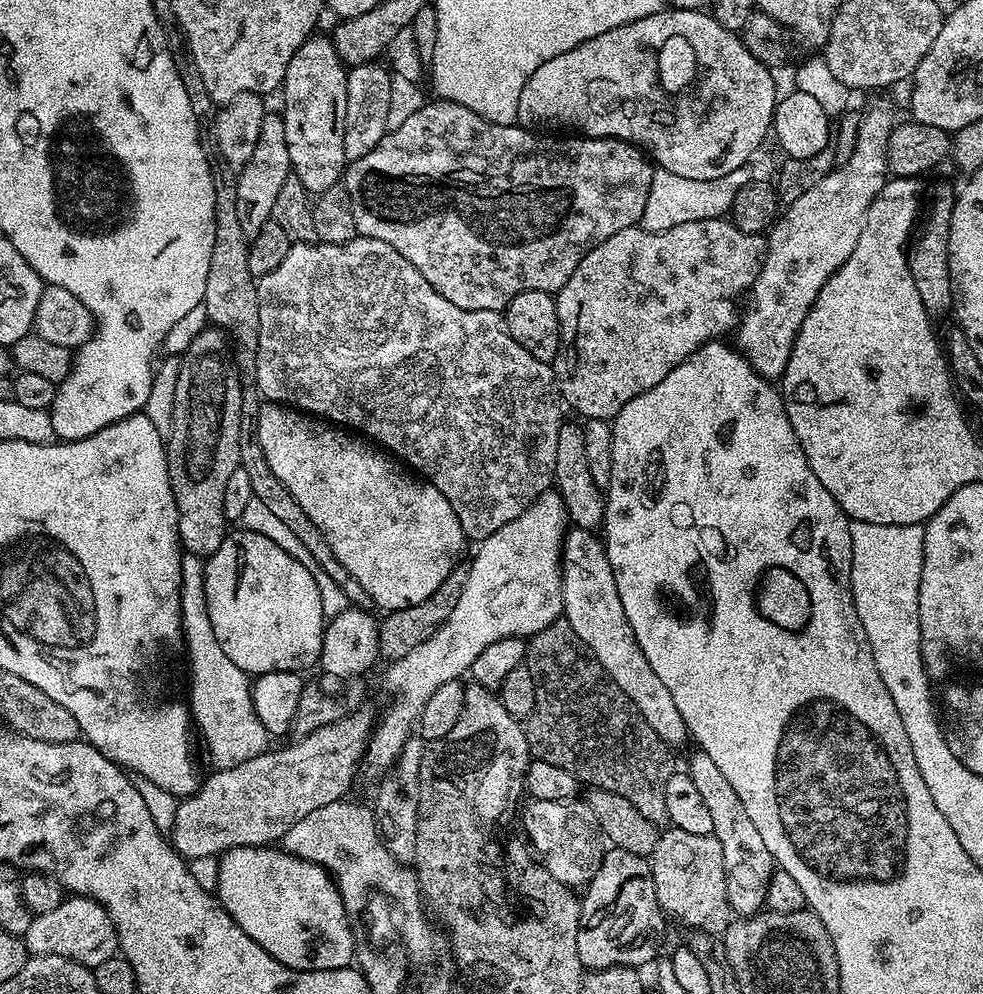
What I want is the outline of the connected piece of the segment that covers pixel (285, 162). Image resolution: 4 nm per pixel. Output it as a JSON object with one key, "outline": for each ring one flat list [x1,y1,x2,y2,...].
{"outline":[[265,115,262,122,262,134,258,134,258,146,254,146,254,154,250,154,250,162,246,162,244,168,239,169,236,178,236,209,238,210,238,222,242,222,242,230,245,236,251,238,266,226,266,222,272,219,274,202,281,191,282,184,289,176,293,175,292,163,290,162,290,150,286,150,286,126,283,115]]}

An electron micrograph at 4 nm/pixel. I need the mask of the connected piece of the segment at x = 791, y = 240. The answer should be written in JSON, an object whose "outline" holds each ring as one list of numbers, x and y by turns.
{"outline":[[876,104,868,113,863,113,850,160,822,178,818,186,806,190,798,202,787,205,767,233,768,253,750,289,752,309,738,324,739,351,761,378,776,382,783,377,796,335,810,306,818,298,822,286,826,286,846,258,854,254,868,207,890,179,888,143,897,123,896,112,888,104]]}

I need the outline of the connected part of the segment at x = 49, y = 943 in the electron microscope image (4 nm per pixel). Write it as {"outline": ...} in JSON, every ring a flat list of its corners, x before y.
{"outline":[[69,895,55,910,50,910,50,914,33,916,22,939,31,955,61,956,91,969,118,952,116,927,107,912,95,900,82,896]]}

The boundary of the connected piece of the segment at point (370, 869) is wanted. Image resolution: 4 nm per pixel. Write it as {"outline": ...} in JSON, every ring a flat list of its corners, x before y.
{"outline":[[346,798,335,800,330,802,330,806,322,806,322,810,314,810,314,814,306,814,306,818,294,822,294,826,286,830,282,848,291,856,325,868,336,881,346,914,356,918,365,915,373,893,390,894,397,887,412,888,412,876,397,869,390,850,386,850,380,839,380,829,376,827,373,809,349,802]]}

